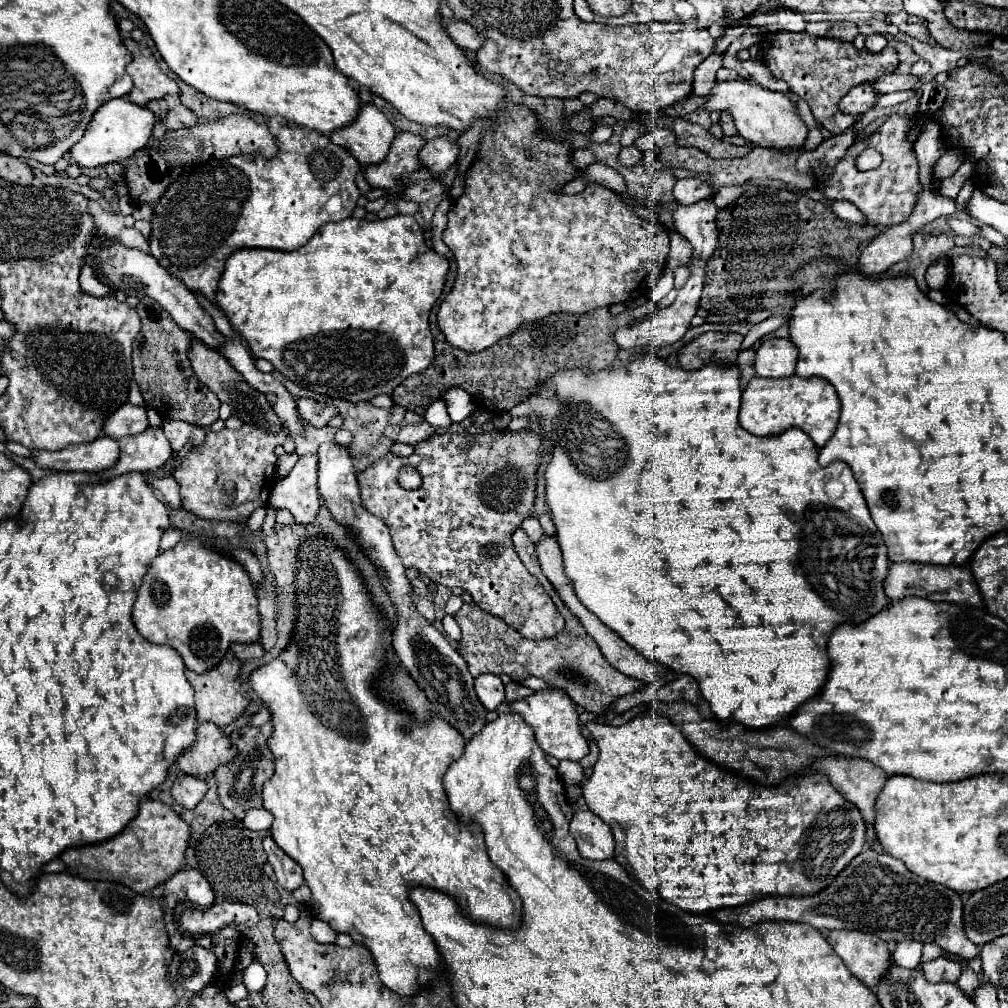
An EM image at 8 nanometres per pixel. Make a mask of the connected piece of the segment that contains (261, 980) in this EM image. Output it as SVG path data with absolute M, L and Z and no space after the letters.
M256 960L242 974L244 974L244 984L246 984L248 992L260 992L264 988L264 984L266 984L266 970Z

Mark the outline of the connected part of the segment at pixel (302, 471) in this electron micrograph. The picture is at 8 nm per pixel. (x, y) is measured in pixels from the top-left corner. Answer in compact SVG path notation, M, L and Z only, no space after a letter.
M316 454L300 456L290 474L274 486L270 494L270 504L290 510L296 522L302 526L316 522L322 506L318 494Z

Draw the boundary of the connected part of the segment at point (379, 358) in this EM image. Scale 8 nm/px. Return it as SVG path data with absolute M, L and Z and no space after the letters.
M392 216L386 220L376 220L368 222L365 219L346 218L340 222L328 222L324 224L302 248L294 252L280 252L280 250L258 250L258 248L244 248L234 252L226 260L226 270L220 278L216 300L220 310L228 316L230 324L234 330L244 336L248 342L250 350L266 358L268 362L274 364L278 372L282 372L286 378L296 382L302 388L308 388L318 394L328 394L330 398L342 398L348 402L368 402L378 394L388 394L392 396L394 388L406 380L406 376L414 372L424 372L432 360L434 360L434 342L432 342L432 332L428 326L428 314L434 302L440 298L446 274L448 274L448 260L440 254L436 254L432 248L426 246L424 232L418 226L418 222L412 216Z

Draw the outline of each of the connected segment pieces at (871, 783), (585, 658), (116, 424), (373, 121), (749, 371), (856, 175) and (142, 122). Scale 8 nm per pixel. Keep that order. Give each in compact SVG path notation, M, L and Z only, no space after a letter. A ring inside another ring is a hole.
M822 758L814 764L816 772L822 772L824 776L828 776L828 780L832 782L832 786L852 804L856 804L856 808L860 810L860 814L864 816L866 822L866 842L872 846L876 842L876 834L874 834L874 818L876 818L876 798L880 794L880 790L884 788L884 780L886 774L882 772L882 768L870 764L868 760L860 760L860 758Z
M474 602L464 604L454 616L462 630L462 642L458 644L458 650L468 662L468 670L472 676L480 676L486 672L508 674L514 682L524 682L526 678L536 676L546 680L554 688L564 690L572 698L572 702L586 708L586 712L610 714L614 702L620 696L638 690L642 682L636 678L628 678L614 666L610 666L602 656L600 648L594 644L592 636L586 634L580 620L564 604L558 604L558 608L566 620L566 628L562 630L562 642L560 638L528 640L510 626L506 626L504 620L480 610Z
M124 404L104 422L104 434L114 440L140 434L144 432L144 428L148 428L146 410L142 406L132 406L132 404Z
M362 104L356 120L348 128L332 132L330 140L352 152L360 170L364 170L384 160L394 136L396 128L388 118L374 104Z
M748 348L748 350L742 350L738 354L738 370L740 370L740 386L744 390L744 386L748 384L748 380L752 380L756 376L754 372L754 356L756 356L756 350L754 348Z
M890 116L884 126L870 138L864 142L854 142L848 148L846 158L834 168L834 174L830 176L830 180L818 188L824 196L828 196L830 200L846 200L852 202L864 216L868 222L878 224L878 226L892 226L892 224L902 224L904 220L908 220L908 216L912 214L918 196L922 192L922 186L918 182L918 160L916 160L916 152L914 146L906 140L910 130L908 118L902 116ZM864 148L876 148L882 152L884 162L868 172L860 172L854 164L854 158L864 150Z
M114 98L106 102L100 108L100 112L94 114L80 144L74 144L74 148L70 150L70 156L82 168L98 168L98 166L106 166L112 162L122 162L134 156L138 150L146 148L152 136L154 124L156 124L156 116L146 106L132 104L126 98Z

